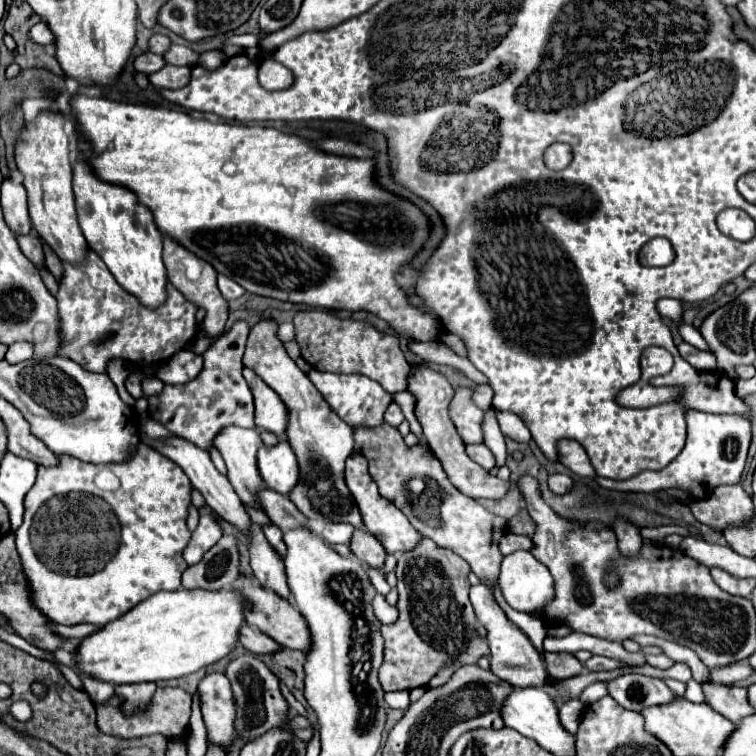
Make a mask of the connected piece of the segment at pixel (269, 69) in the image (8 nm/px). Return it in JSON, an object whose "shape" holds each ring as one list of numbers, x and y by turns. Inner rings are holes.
{"shape":[[263,53,263,61,261,61,261,67,259,67,259,83,263,89,267,91,283,91,283,89,289,89,293,85,295,77,293,73,271,59,271,53]]}

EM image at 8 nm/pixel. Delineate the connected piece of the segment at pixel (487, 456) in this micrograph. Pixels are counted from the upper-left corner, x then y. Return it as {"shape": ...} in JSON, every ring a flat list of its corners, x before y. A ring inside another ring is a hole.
{"shape":[[477,443,477,445,467,445,467,455,469,455,475,463,479,463,481,467,485,467,487,471,495,465,495,455,493,455,485,445,481,445,481,443]]}

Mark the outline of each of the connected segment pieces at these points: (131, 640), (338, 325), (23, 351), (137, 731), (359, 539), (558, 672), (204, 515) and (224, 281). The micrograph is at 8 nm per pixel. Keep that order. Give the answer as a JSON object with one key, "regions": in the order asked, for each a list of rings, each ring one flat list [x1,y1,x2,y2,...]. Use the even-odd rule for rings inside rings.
{"regions":[[[237,591,155,593,85,637,75,651,77,671,111,685,167,681,207,667,237,647,245,601]],[[309,309,309,311,299,311,293,319,295,323,295,341,299,343,301,356,311,367,319,369,319,371,329,371,329,373,359,373,365,375,373,381,377,381,387,393,401,393,407,389,407,375,411,371,401,347,399,347,399,339,395,335,385,335,379,333,373,325,363,323,363,321,355,321,355,319,337,319,329,313,325,313,323,309]],[[13,343,13,345,9,345,9,351,5,355,5,359,13,365,27,361,31,357,33,357,33,347,29,347,29,343]],[[159,687,153,695,151,707,147,715,139,717,125,717,119,711,119,699,113,695,107,705,97,705,97,725,103,733,121,737,121,739,133,739,133,737,145,737,153,733,161,733,167,739,181,739,189,733,189,717,191,717,191,695,179,687]],[[357,529,353,533,353,539,351,539,351,545,349,547,351,547,351,553,359,561,367,563,369,567,375,567,375,569,381,569,383,567,387,553,381,547,381,543,373,535,369,535,367,531,359,531]],[[545,653,545,665,553,679,565,681,583,671,583,665,571,653]],[[209,505,199,507,199,525,193,531,193,537,189,541,189,547,185,549,185,563,187,565,195,565,203,559,203,555,217,543,217,539,221,539,221,525,217,523,213,511]],[[219,275,219,291,221,291,221,295,223,295,227,301,239,299,239,297,245,293,245,289,241,289,233,279,223,277,223,275]]]}

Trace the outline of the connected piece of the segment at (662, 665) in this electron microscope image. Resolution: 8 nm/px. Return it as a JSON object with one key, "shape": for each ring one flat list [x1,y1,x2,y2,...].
{"shape":[[645,655,645,661,659,669,669,669,673,665,673,661,667,655]]}

